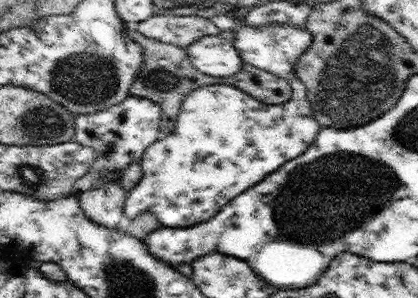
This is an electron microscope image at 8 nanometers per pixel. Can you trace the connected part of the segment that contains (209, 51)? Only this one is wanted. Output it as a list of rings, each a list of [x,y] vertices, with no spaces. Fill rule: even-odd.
[[[218,35],[202,36],[186,51],[197,70],[221,79],[235,74],[243,62],[232,41],[221,39]]]

